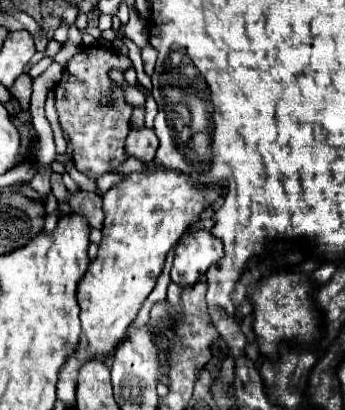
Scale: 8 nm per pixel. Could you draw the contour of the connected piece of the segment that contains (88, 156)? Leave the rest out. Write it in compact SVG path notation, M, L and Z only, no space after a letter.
M102 46L82 48L70 60L70 64L66 64L64 76L54 88L56 112L60 116L62 130L72 140L72 158L76 162L76 168L94 180L104 172L114 172L128 158L124 152L124 140L130 132L132 106L124 102L122 90L108 80L110 68L126 70L128 66L130 60L126 56L118 56L116 52Z

